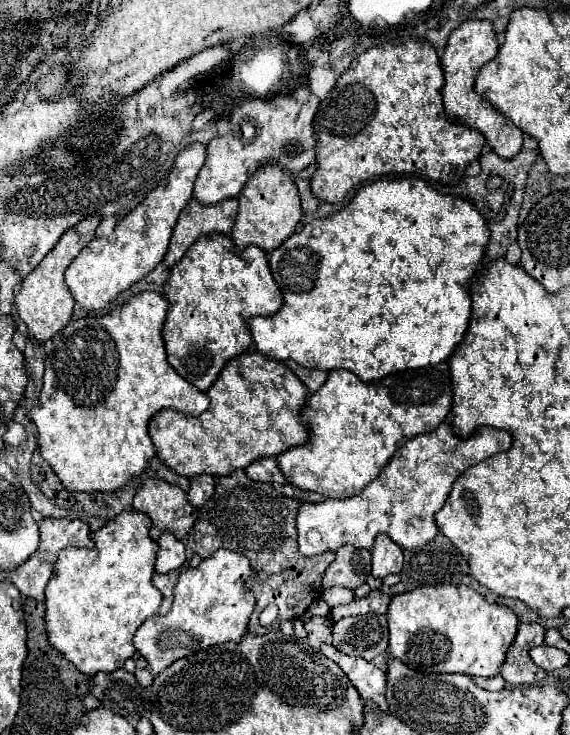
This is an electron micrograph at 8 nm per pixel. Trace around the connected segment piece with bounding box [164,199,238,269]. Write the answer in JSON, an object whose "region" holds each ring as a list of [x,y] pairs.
{"region":[[[192,199],[182,209],[178,223],[174,227],[170,247],[164,257],[166,267],[170,269],[174,263],[178,263],[198,237],[212,233],[228,235],[234,225],[236,211],[238,211],[238,199],[226,199],[216,205],[202,205]]]}

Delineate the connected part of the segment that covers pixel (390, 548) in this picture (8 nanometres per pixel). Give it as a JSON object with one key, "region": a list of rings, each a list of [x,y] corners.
{"region":[[[378,535],[374,547],[372,547],[372,575],[374,577],[386,577],[390,573],[400,573],[402,569],[402,549],[388,537]]]}

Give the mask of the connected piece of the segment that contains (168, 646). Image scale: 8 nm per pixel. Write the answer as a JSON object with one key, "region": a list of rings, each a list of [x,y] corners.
{"region":[[[218,549],[214,551],[208,559],[204,559],[198,567],[188,567],[184,575],[180,575],[176,587],[174,587],[174,603],[168,615],[152,615],[148,617],[136,631],[134,635],[134,645],[138,653],[148,661],[148,667],[154,675],[170,667],[174,661],[192,655],[196,649],[208,649],[214,645],[222,645],[228,641],[240,643],[242,637],[248,631],[248,619],[254,611],[256,597],[254,593],[246,587],[246,581],[254,575],[254,569],[250,561],[244,555],[238,555],[236,551],[228,549]]]}

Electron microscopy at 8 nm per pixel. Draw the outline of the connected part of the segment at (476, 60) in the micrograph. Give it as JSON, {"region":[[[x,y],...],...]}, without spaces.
{"region":[[[490,21],[462,23],[458,29],[454,29],[450,33],[448,45],[440,57],[442,71],[444,71],[444,87],[440,89],[440,95],[442,95],[446,117],[450,121],[456,121],[460,125],[466,125],[466,127],[480,131],[496,155],[500,155],[502,159],[512,159],[522,149],[522,131],[518,131],[518,127],[508,123],[508,119],[504,115],[500,115],[488,101],[480,99],[474,93],[474,79],[476,79],[478,71],[496,53],[498,53],[498,43],[496,43],[494,27]]]}

